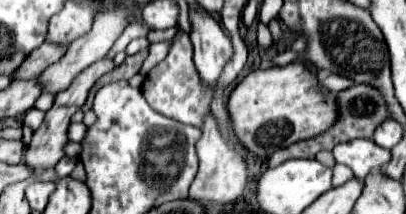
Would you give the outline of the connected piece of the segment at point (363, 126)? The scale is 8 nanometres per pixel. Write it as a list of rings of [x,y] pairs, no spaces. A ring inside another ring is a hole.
[[[353,85],[345,91],[339,91],[335,95],[335,103],[337,103],[337,121],[321,135],[317,137],[311,137],[307,141],[297,141],[293,145],[289,145],[287,149],[279,149],[277,153],[273,153],[269,159],[267,159],[267,167],[277,167],[281,165],[283,161],[287,159],[295,159],[295,157],[305,157],[305,159],[313,159],[321,149],[325,151],[331,151],[337,143],[343,143],[343,141],[351,141],[351,139],[371,139],[373,137],[373,131],[377,129],[377,125],[381,125],[381,121],[385,121],[389,117],[387,109],[385,109],[385,103],[383,103],[383,97],[375,93],[373,87],[369,85]]]

